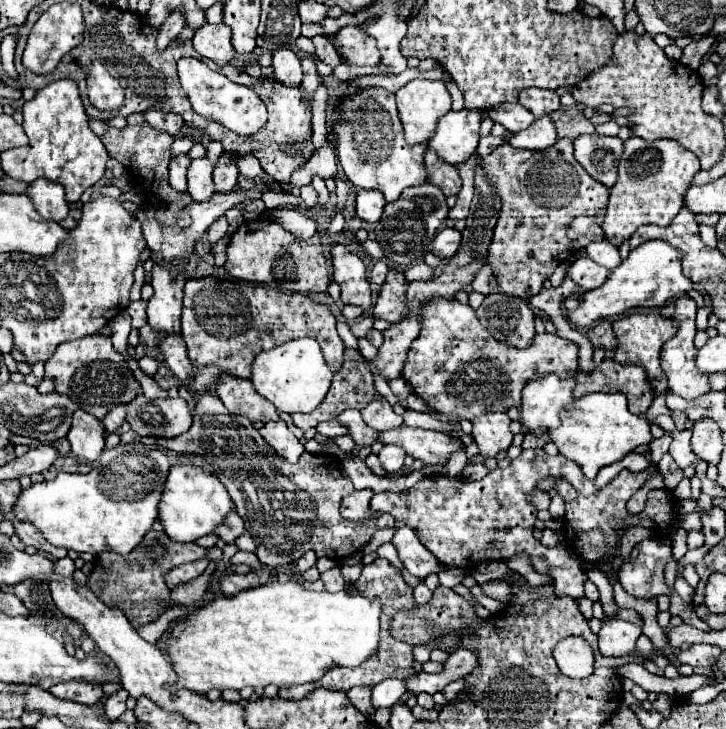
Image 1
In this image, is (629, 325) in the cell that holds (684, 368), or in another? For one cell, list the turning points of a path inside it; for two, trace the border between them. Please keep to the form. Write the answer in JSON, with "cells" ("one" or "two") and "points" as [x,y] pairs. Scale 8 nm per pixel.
{"cells":"two","points":[[668,391],[667,376],[666,373],[662,370],[660,356],[662,346],[677,332],[677,323],[675,323],[675,320],[672,318]]}

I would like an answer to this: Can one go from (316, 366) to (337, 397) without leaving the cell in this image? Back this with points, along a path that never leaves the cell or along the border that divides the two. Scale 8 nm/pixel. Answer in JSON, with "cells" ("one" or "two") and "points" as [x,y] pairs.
{"cells":"two","points":[[292,415],[314,412],[318,408],[322,400],[325,400],[328,395],[330,386],[333,384],[335,371]]}

